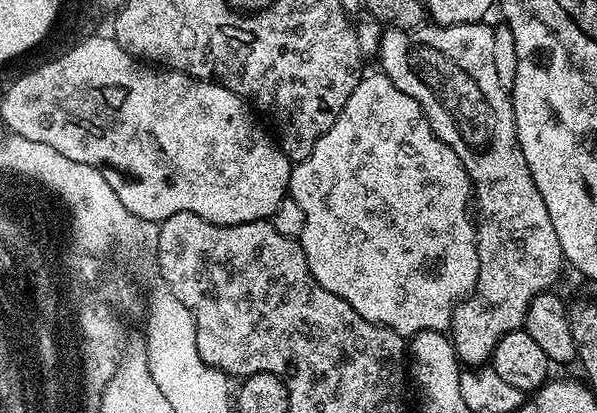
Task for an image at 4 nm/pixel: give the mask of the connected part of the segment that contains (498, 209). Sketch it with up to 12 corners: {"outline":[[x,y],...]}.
{"outline":[[493,25],[409,27],[420,103],[474,185],[464,366],[566,268],[494,70]]}

